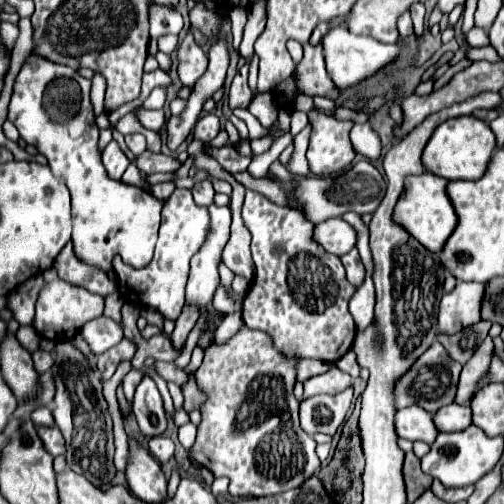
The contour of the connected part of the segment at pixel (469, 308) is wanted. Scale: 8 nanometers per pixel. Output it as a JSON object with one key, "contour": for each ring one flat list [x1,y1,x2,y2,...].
{"contour":[[459,282,453,292,445,294,439,304,439,332,455,334,465,326,481,320,481,302,487,284]]}

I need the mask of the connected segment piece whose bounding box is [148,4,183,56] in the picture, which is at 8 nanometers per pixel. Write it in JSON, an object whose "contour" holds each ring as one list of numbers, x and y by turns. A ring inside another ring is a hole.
{"contour":[[149,4,150,43,149,54,155,56,158,50,157,39,161,34,179,34,183,28,183,18,175,6]]}

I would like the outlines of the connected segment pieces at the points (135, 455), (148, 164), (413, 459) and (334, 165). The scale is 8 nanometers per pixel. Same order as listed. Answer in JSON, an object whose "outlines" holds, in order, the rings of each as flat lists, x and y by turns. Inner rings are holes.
{"outlines":[[[131,438,125,480,131,494,145,502,161,502,167,494,167,480,161,472,161,464,149,454,145,446]],[[145,150,143,154,135,156,133,164,139,168,139,172,143,174,155,174,155,172,177,172,179,170,179,162,177,158,165,156,165,154,153,154,149,150]],[[409,452,405,454,405,462,403,462,403,478,405,478,405,490,407,490,407,500,413,502,413,498,417,498,419,494,423,494,433,478,429,478,429,474,425,474,419,466,419,458]],[[309,112,309,122,313,122,313,134,309,140,307,160,313,166,313,174,331,176,347,168,355,158,355,150,349,140,353,122,337,120,319,112]]]}

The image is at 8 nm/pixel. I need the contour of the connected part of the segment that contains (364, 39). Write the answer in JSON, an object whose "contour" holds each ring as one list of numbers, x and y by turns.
{"contour":[[341,24,327,30,327,34,321,38,321,46,323,46,327,72,329,72,331,80,337,84,337,88,347,88,347,86,357,84,359,80,365,80,367,76,375,74,379,68,383,68,385,64,395,60,399,54,395,44,383,44,383,42,375,42,369,36,349,34,349,30,345,30,345,26,341,26]]}

